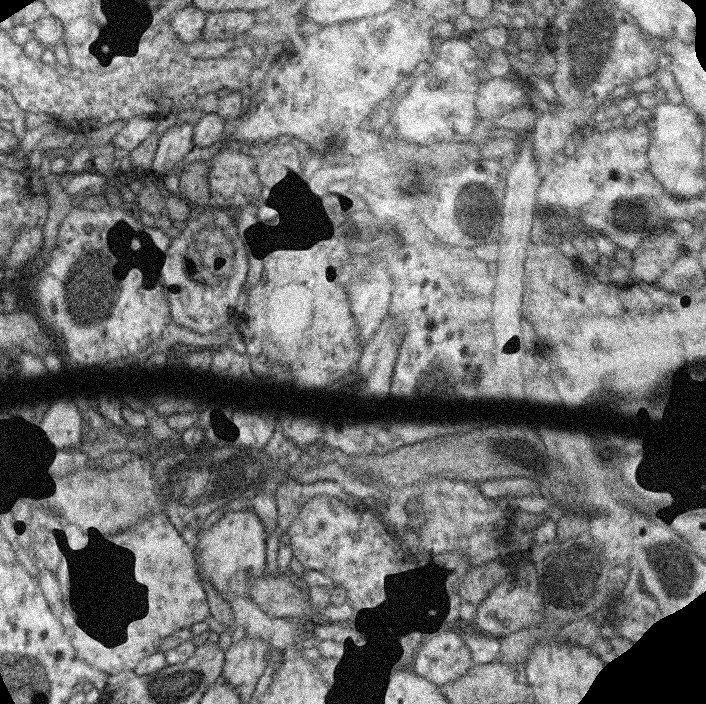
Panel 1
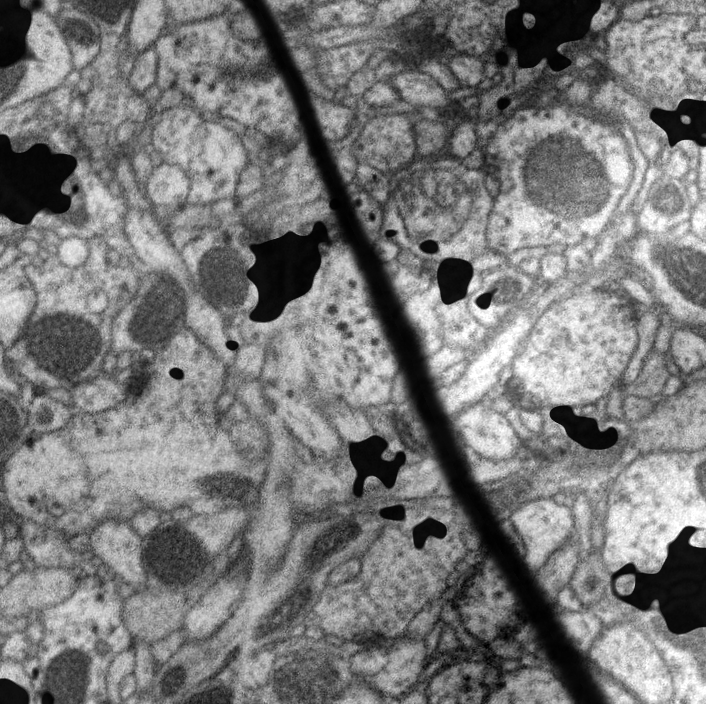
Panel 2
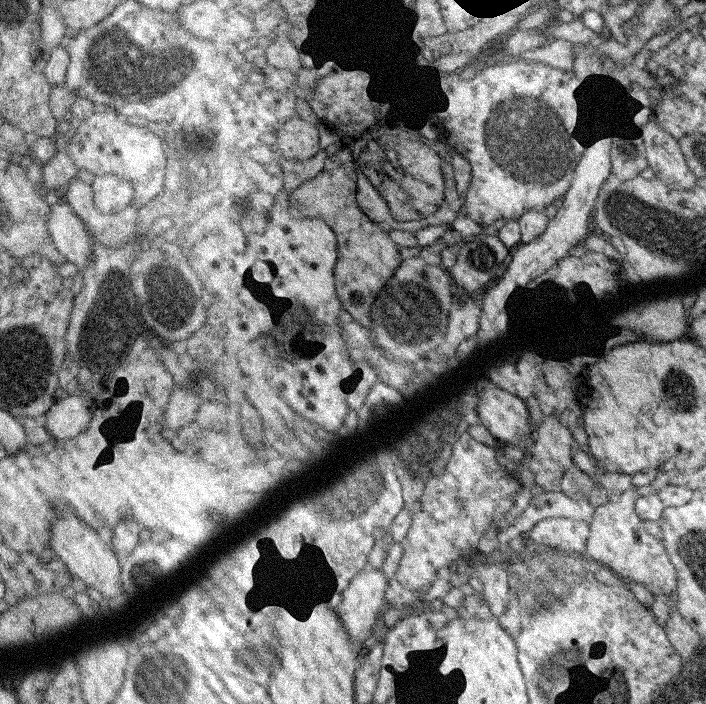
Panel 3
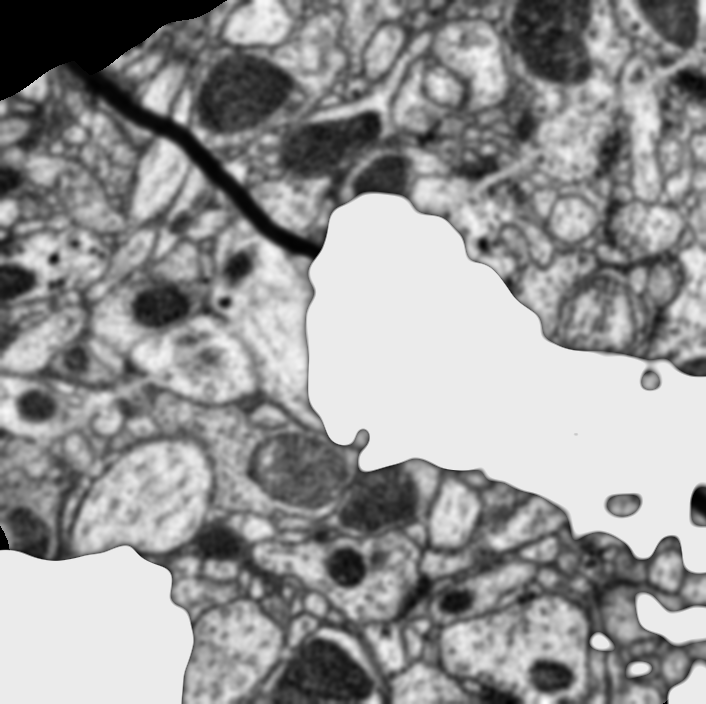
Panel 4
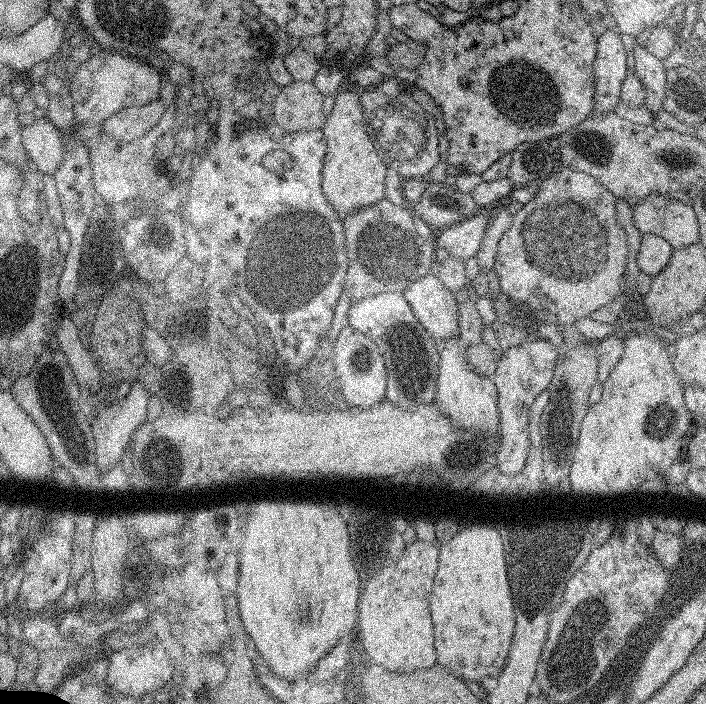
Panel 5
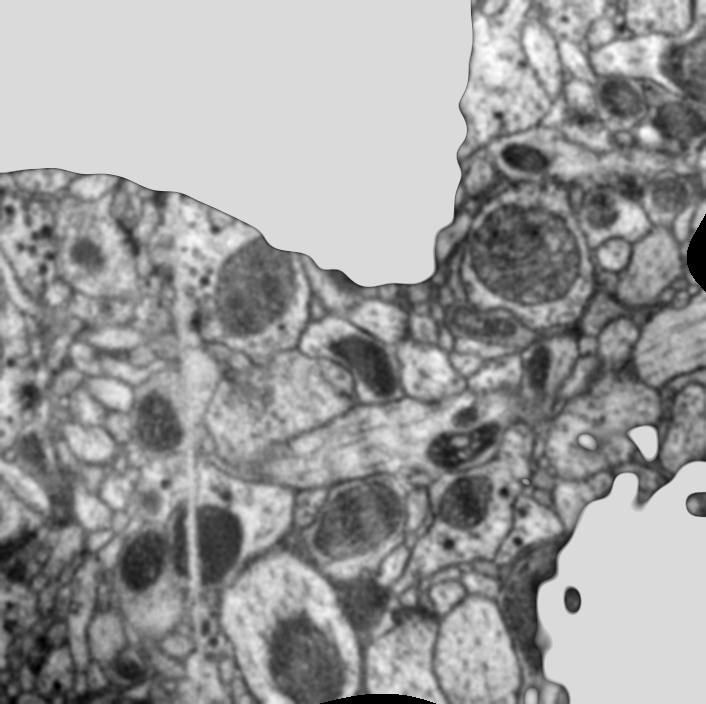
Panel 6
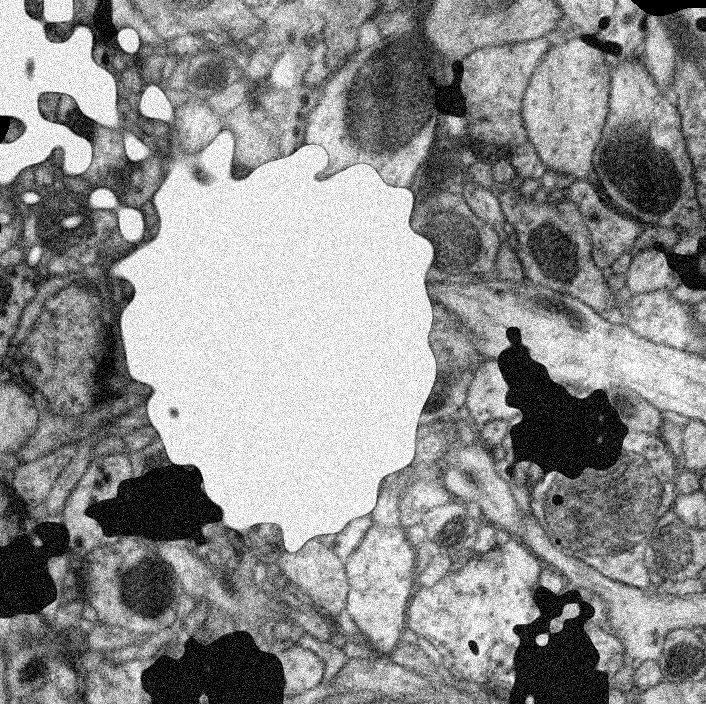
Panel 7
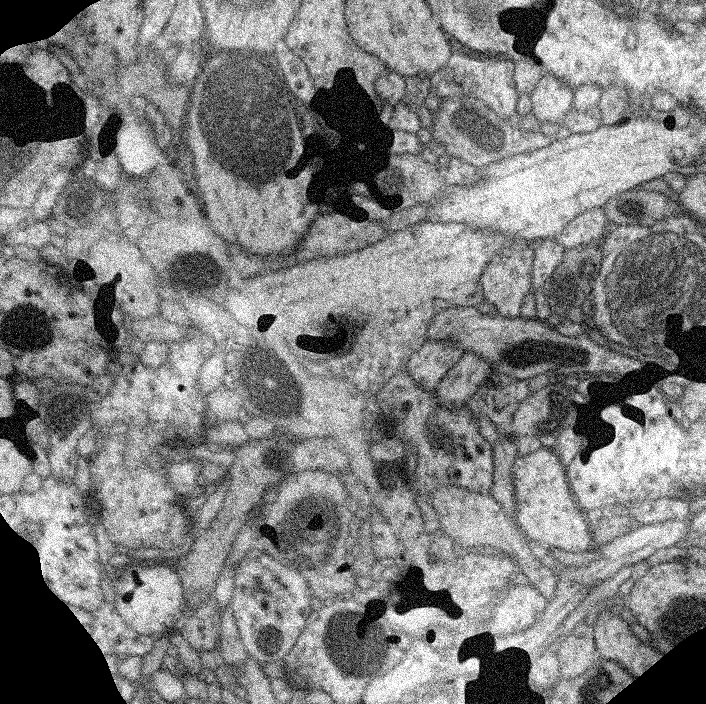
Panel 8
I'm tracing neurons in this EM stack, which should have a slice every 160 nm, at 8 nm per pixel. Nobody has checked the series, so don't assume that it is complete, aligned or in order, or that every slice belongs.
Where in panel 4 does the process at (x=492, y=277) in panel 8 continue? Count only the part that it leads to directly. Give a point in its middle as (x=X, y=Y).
(x=454, y=512)

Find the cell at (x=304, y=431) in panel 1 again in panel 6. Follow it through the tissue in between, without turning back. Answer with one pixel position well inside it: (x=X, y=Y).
(x=375, y=369)

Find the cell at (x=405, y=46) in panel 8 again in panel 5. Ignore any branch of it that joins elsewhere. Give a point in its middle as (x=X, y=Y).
(x=472, y=615)

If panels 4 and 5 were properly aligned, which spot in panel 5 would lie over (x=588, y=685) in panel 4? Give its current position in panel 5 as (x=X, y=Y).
(x=701, y=395)

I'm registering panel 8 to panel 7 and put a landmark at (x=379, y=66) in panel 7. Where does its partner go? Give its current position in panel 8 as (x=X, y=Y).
(x=212, y=86)

